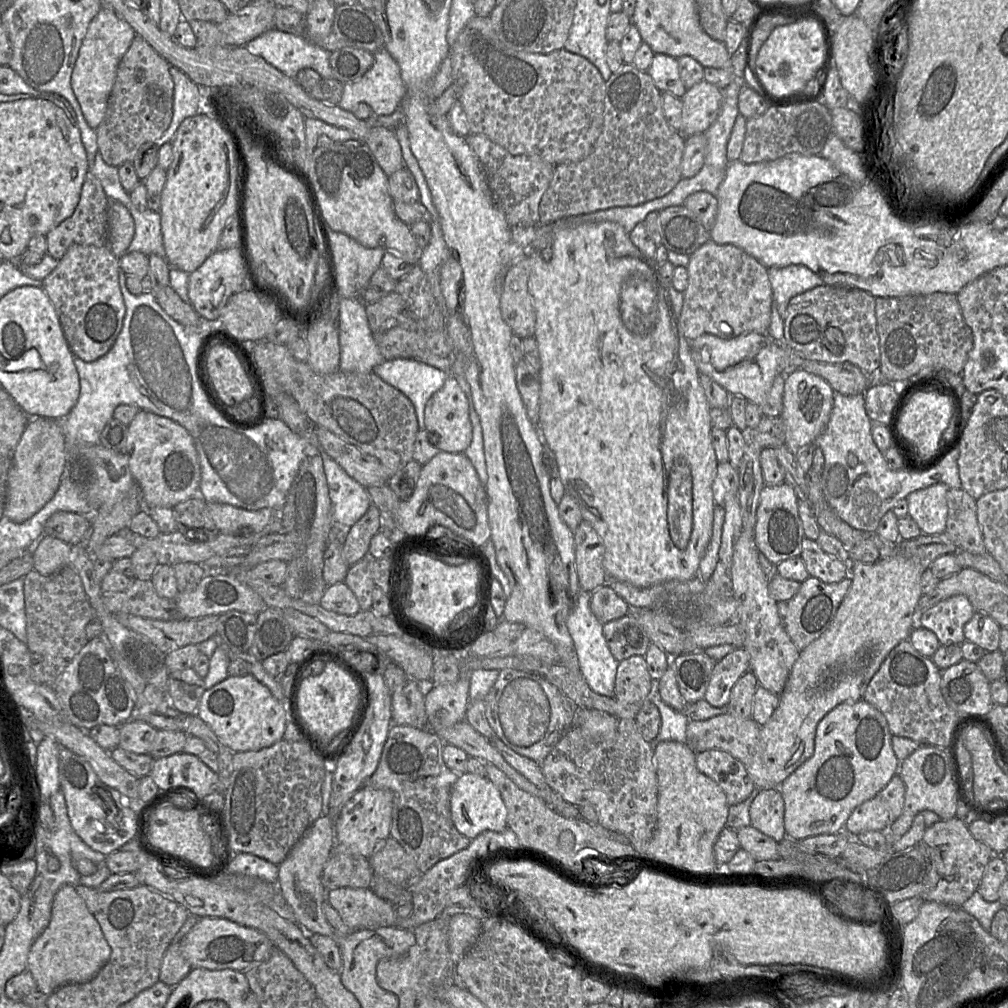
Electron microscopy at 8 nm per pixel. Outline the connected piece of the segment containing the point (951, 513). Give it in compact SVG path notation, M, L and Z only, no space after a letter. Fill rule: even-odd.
M950 488L946 494L946 501L948 513L944 532L958 550L974 554L987 552L977 519L976 500L963 488Z

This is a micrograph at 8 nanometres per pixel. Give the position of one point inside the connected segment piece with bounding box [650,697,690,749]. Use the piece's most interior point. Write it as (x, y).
(674, 723)

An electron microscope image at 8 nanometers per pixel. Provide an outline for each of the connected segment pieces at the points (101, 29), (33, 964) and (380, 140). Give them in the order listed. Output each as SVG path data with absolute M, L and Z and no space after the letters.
M105 7L100 9L88 26L71 75L71 87L85 120L92 129L96 130L105 117L118 65L135 36L134 30L128 23Z
M62 886L54 896L49 925L33 943L28 955L27 970L31 972L37 989L49 996L63 985L87 983L106 965L110 956L111 947L105 939L98 921L76 892L75 886Z
M373 126L362 140L368 145L388 177L404 166L401 147L393 130Z

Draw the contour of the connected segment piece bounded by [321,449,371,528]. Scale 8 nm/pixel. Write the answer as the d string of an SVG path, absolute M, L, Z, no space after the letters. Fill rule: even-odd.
M322 449L321 457L332 505L332 519L342 528L350 528L371 505L366 488L352 479Z

